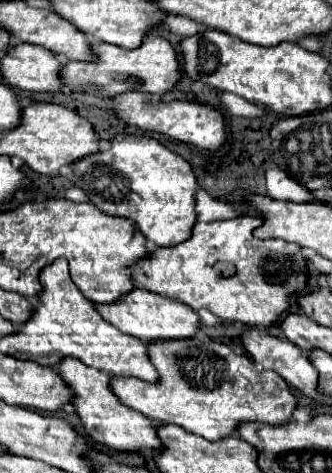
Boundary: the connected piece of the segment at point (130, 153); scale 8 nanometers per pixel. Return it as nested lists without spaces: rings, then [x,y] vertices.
[[[117,135],[109,151],[85,157],[73,163],[71,169],[75,171],[75,185],[91,197],[95,207],[107,215],[131,219],[147,241],[157,247],[173,247],[191,237],[191,229],[197,223],[195,193],[199,185],[191,165],[159,141]]]

